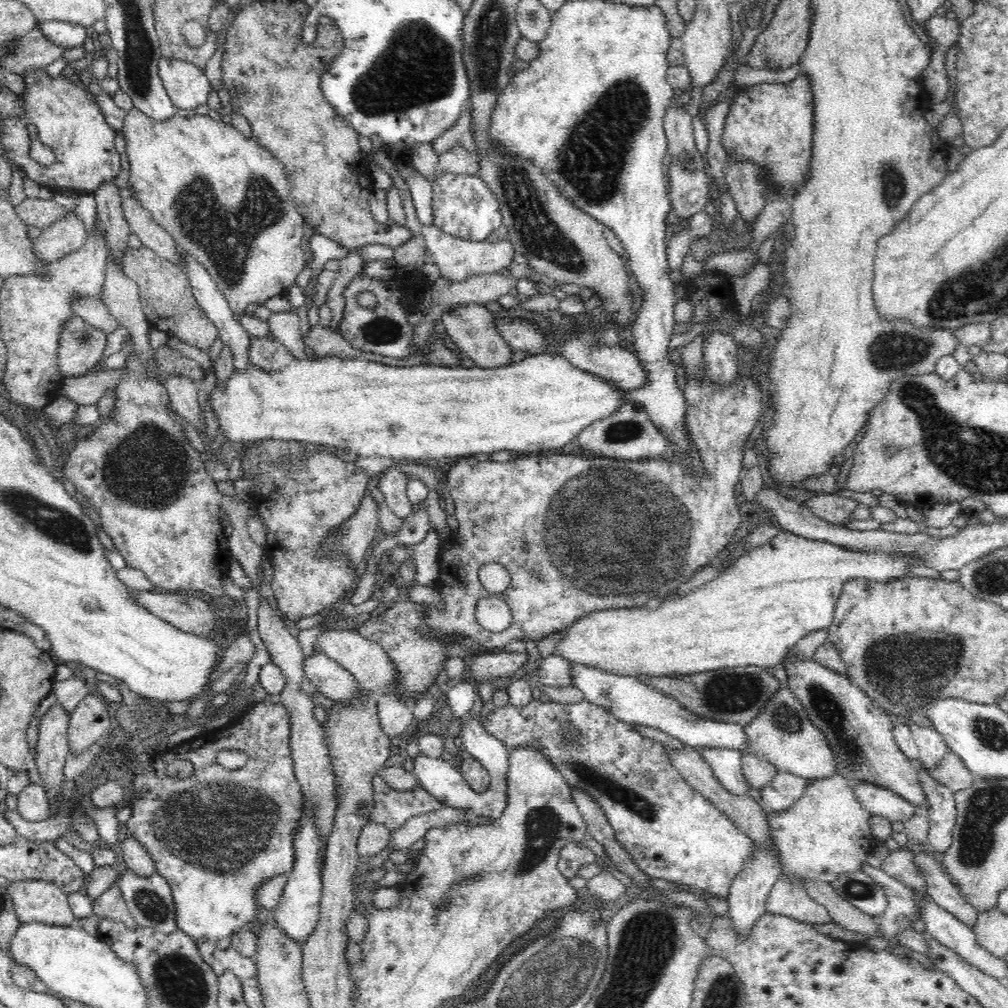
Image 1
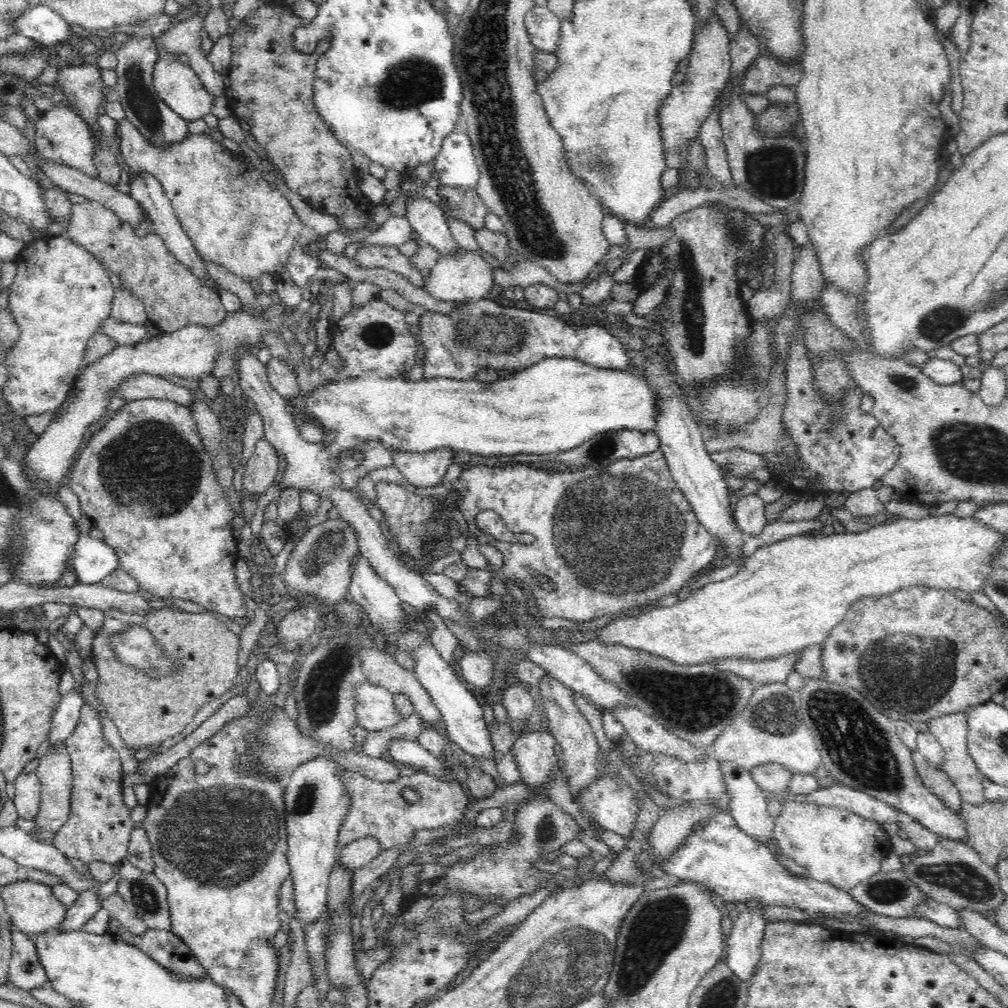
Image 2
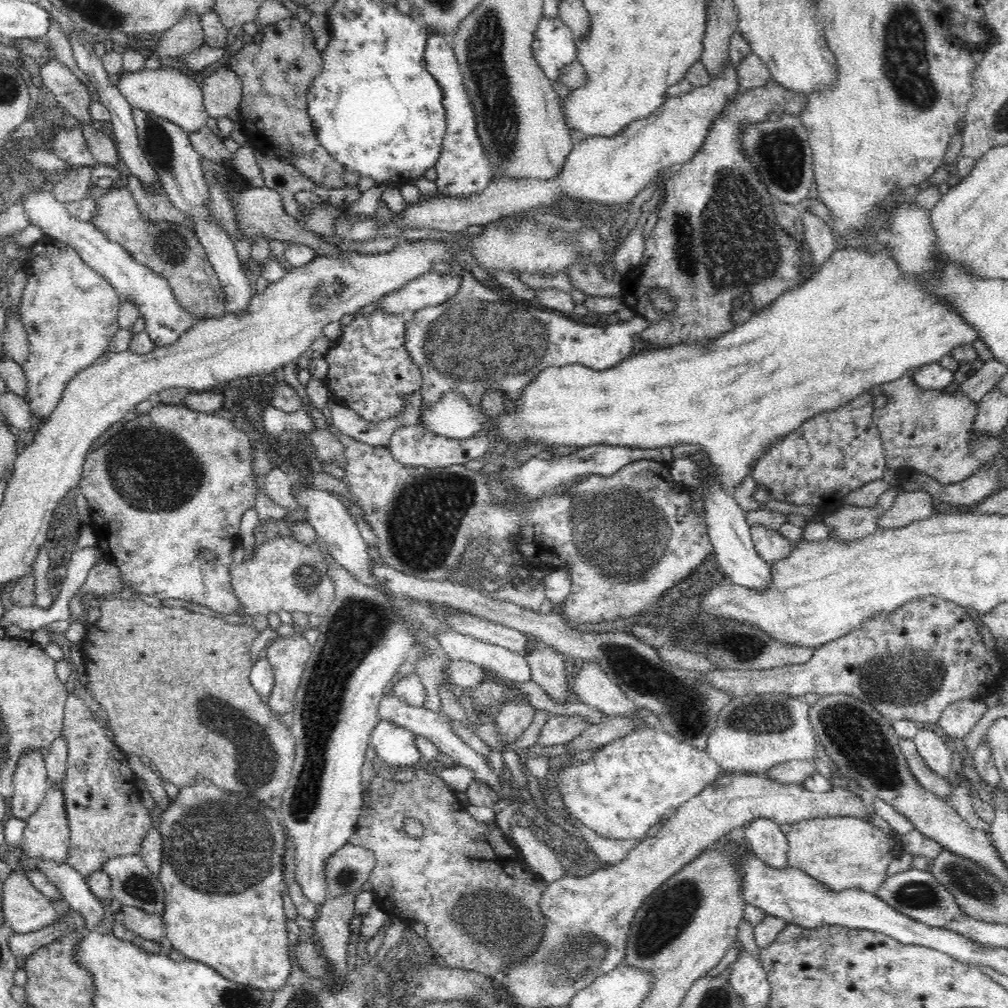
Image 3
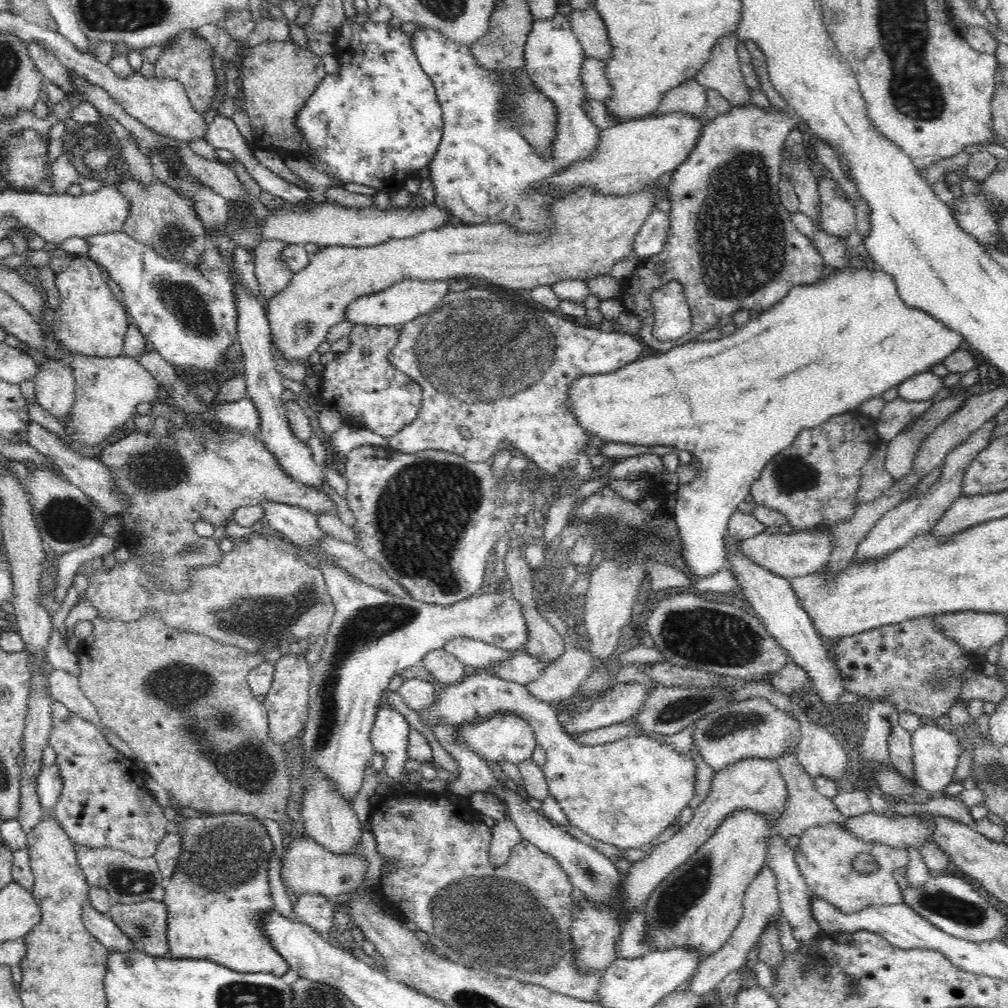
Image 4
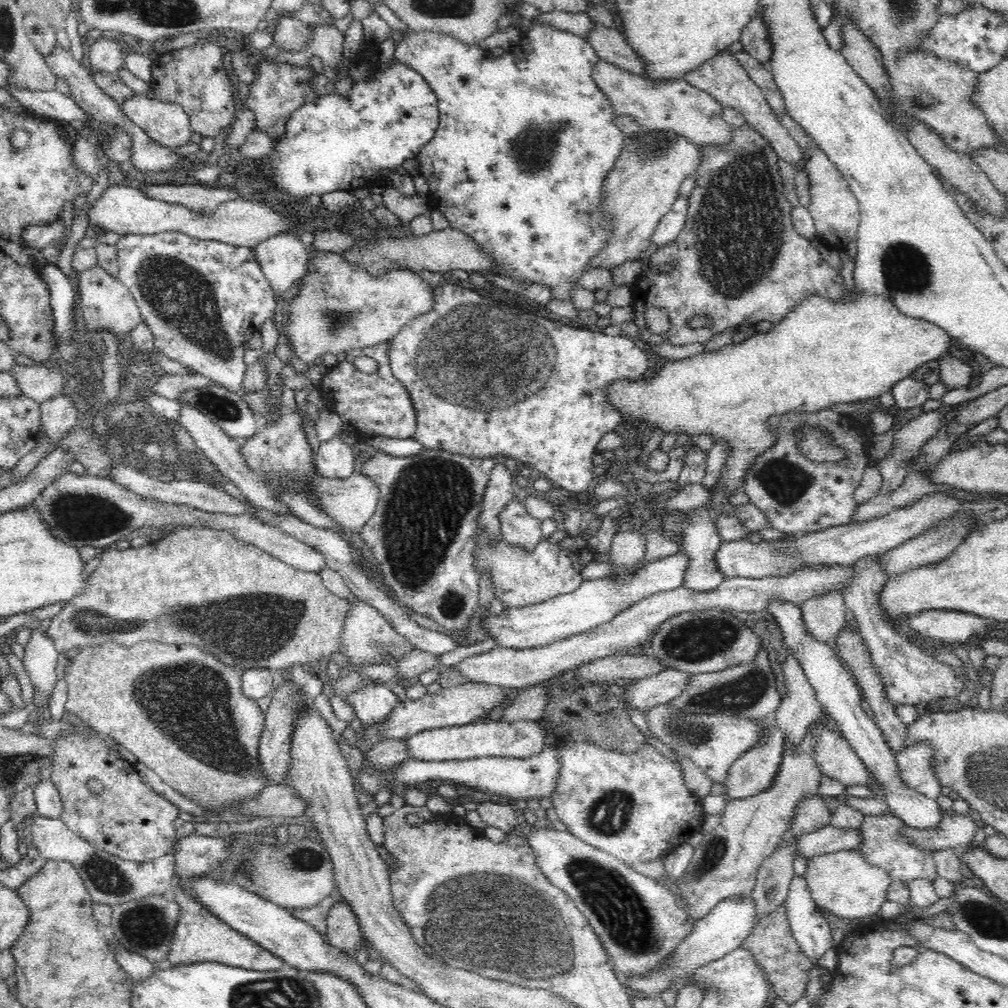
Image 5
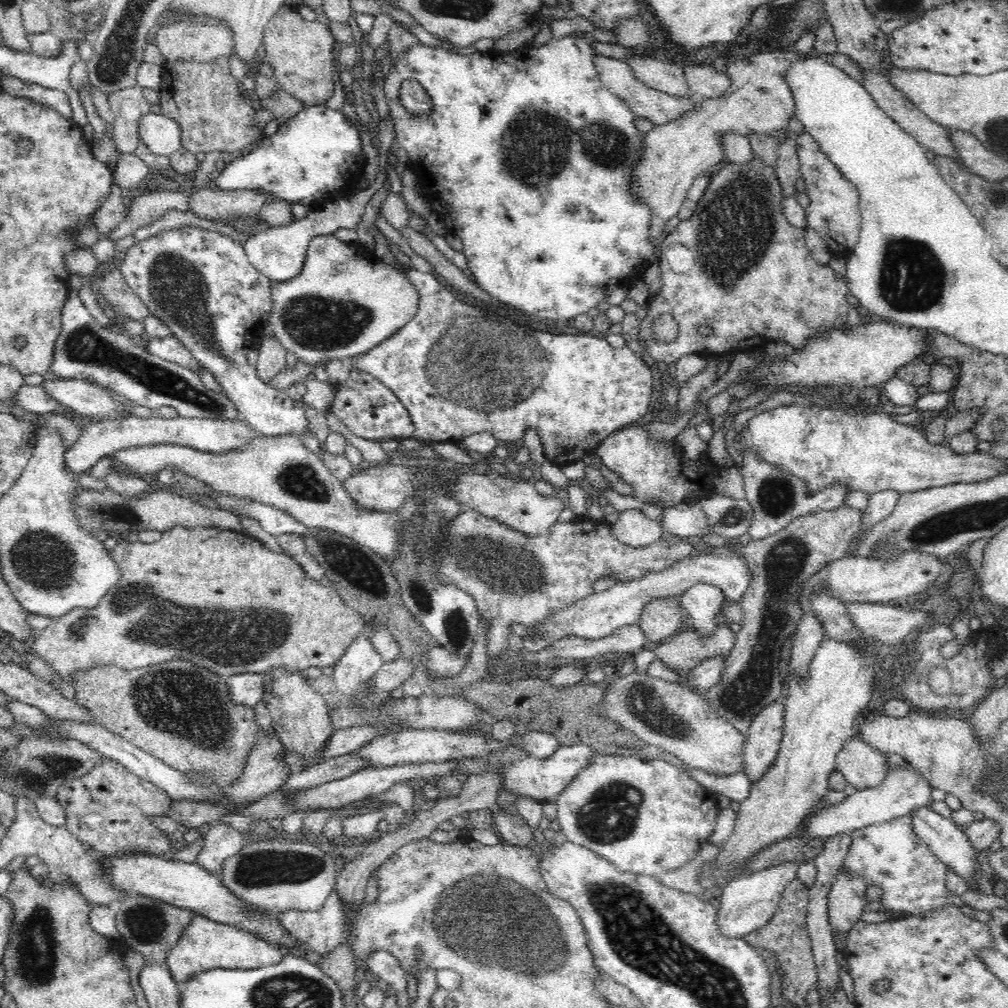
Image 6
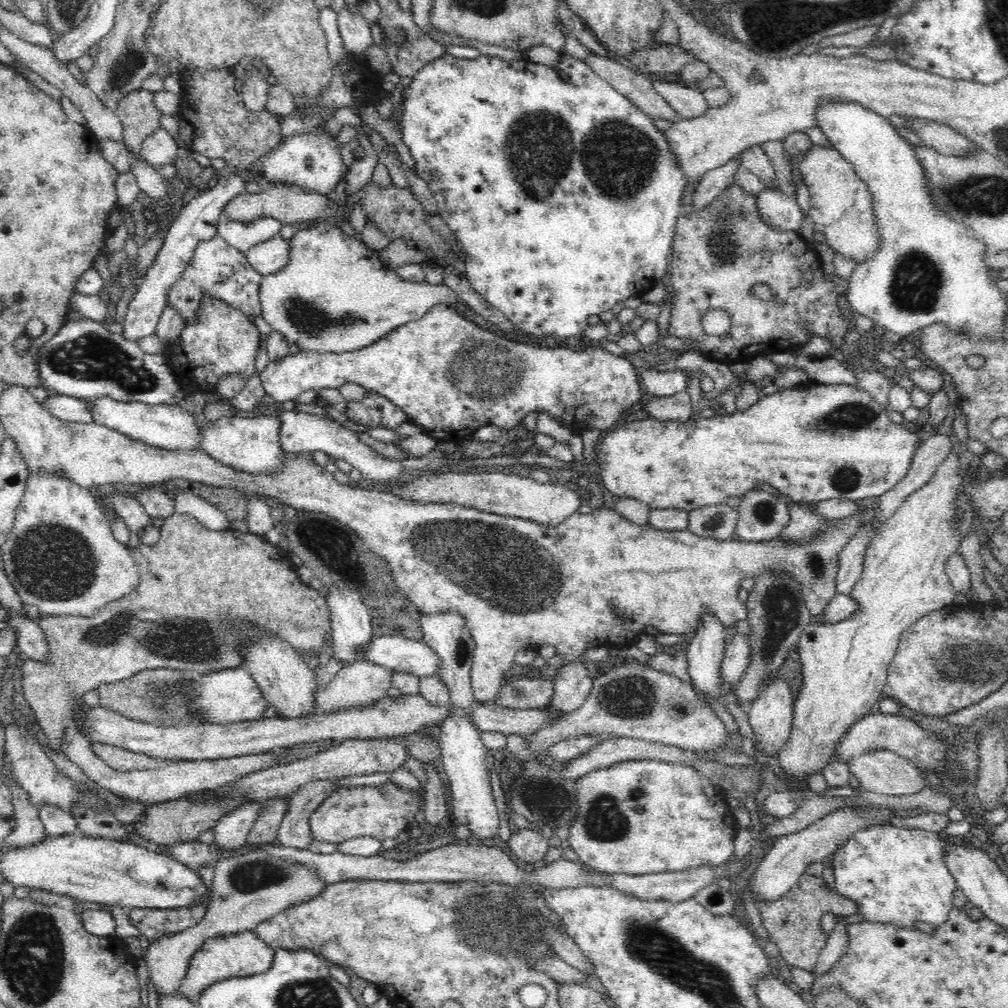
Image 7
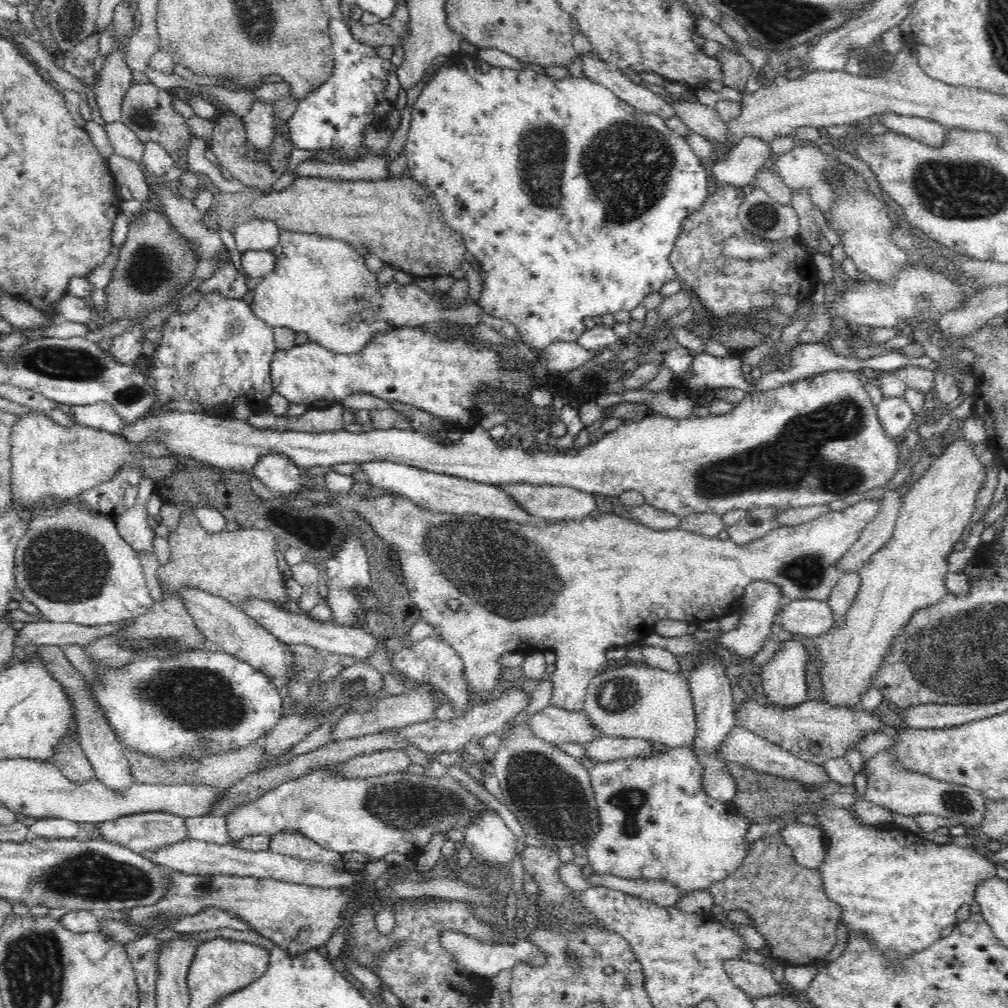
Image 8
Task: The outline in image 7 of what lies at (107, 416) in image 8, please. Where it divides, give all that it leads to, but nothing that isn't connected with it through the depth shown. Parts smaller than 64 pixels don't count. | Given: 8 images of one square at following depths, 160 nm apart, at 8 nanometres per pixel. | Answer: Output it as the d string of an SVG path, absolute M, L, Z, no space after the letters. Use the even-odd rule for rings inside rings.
M63 394L49 395L42 407L60 420L71 423L92 424L92 405L85 400L78 400Z

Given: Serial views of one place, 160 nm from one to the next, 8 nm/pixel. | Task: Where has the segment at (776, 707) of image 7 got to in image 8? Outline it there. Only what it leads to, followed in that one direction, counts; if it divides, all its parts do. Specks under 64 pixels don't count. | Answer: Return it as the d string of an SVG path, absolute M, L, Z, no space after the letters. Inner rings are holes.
M784 640L772 660L762 668L762 686L768 705L795 707L808 699L806 666L811 654L800 640Z

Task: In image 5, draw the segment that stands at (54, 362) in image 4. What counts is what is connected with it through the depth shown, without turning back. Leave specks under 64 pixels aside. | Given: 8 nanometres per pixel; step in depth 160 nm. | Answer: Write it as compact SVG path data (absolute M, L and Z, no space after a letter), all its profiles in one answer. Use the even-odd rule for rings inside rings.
M66 389L52 400L40 404L41 427L52 448L59 448L60 440L76 427L78 410Z

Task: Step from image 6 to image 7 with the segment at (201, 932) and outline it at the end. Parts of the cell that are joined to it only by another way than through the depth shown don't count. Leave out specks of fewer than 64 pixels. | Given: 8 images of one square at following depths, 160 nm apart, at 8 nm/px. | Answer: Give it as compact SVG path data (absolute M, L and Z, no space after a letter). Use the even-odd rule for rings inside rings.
M245 931L230 935L217 935L206 940L190 958L186 976L180 984L180 994L193 1002L198 996L218 980L232 976L248 976L266 972L273 963L275 949L264 943L254 931Z

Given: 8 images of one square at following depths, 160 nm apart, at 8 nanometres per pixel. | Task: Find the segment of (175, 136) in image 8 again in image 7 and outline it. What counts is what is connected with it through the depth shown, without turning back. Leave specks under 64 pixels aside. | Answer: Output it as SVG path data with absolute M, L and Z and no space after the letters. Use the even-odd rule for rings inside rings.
M144 88L120 98L115 110L124 125L124 140L128 150L139 154L146 136L160 128L163 112L154 103L154 93Z

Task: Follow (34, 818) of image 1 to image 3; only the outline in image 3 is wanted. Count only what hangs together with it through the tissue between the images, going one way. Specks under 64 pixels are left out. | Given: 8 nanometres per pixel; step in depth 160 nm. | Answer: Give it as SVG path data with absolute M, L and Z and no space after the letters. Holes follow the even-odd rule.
M28 749L18 759L9 814L20 820L28 820L37 812L50 790L44 758L38 749Z

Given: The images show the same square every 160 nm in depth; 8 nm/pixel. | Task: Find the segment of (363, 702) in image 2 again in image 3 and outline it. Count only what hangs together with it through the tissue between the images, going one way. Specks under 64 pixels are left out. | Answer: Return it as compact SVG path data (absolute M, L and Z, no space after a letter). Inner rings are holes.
M391 689L385 692L378 712L381 720L388 720L393 724L398 724L404 729L414 733L415 736L421 735L432 741L439 748L441 758L445 760L445 762L450 765L460 765L471 768L474 771L473 780L481 780L488 784L488 787L494 789L496 793L500 792L500 788L502 788L500 778L492 772L490 764L488 765L488 762L486 762L486 757L468 747L468 745L464 744L464 741L461 741L460 736L456 732L453 732L449 718L442 714L442 712L434 712L426 709L426 707L409 706L404 700L397 698Z

